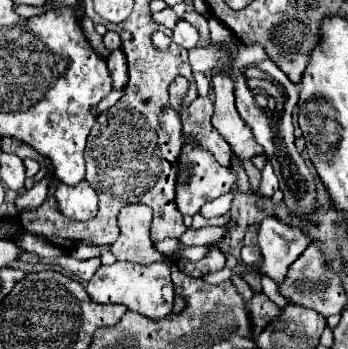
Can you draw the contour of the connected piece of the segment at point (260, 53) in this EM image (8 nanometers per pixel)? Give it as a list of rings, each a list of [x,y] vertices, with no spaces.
[[[238,42],[238,52],[234,58],[229,58],[228,54],[221,48],[210,44],[207,47],[196,47],[190,50],[190,66],[194,72],[202,72],[202,74],[210,74],[210,72],[224,72],[234,80],[234,94],[236,94],[236,108],[238,114],[242,116],[242,120],[252,128],[254,138],[258,144],[264,146],[264,152],[270,156],[272,166],[276,176],[280,178],[280,190],[284,194],[284,204],[290,210],[292,216],[318,226],[318,216],[316,216],[316,180],[312,176],[312,172],[308,170],[304,158],[300,156],[300,152],[294,146],[294,126],[292,126],[292,110],[298,102],[298,86],[294,82],[290,82],[284,72],[270,60],[270,56],[266,56],[266,50],[260,44],[242,44]]]

